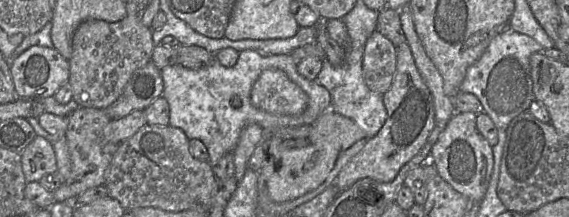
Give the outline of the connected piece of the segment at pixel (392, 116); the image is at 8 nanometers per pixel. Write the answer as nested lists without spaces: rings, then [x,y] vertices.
[[[407,42],[396,47],[396,56],[397,66],[393,82],[389,90],[382,95],[387,111],[386,121],[377,135],[369,139],[362,150],[339,172],[334,184],[340,191],[346,190],[356,181],[364,178],[370,178],[382,183],[392,181],[402,166],[410,161],[422,149],[436,125],[432,95],[416,67],[411,48]]]

